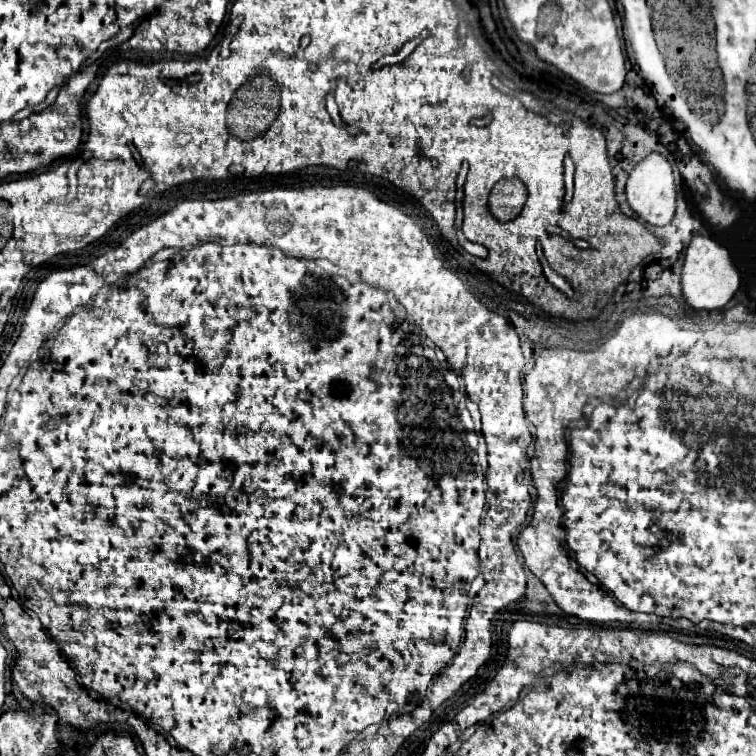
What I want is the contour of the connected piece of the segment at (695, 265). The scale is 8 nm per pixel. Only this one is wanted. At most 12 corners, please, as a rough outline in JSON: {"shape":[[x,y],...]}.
{"shape":[[695,236],[681,270],[691,310],[721,310],[739,272],[721,244]]}

